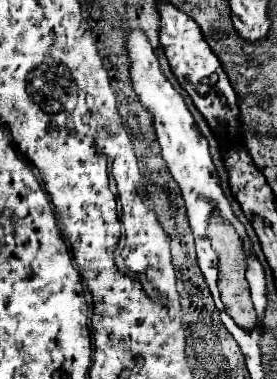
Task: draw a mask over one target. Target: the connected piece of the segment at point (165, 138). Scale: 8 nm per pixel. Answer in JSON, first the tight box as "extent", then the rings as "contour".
{"extent":[127,28,237,304],"contour":[[[127,28],[127,52],[129,52],[129,60],[131,60],[133,88],[139,94],[143,106],[149,108],[153,118],[155,118],[155,130],[157,130],[157,140],[161,144],[161,154],[167,160],[169,170],[171,170],[173,178],[177,180],[177,184],[179,184],[179,188],[183,192],[183,198],[185,198],[187,218],[189,218],[189,224],[191,224],[191,230],[193,230],[193,236],[195,236],[195,244],[197,244],[199,268],[201,268],[201,272],[205,276],[205,282],[207,282],[207,286],[211,290],[211,296],[213,296],[215,304],[221,304],[219,290],[217,290],[217,272],[219,272],[217,262],[219,260],[217,260],[217,254],[211,248],[211,242],[209,242],[205,232],[207,232],[207,222],[209,222],[209,216],[211,216],[213,210],[219,208],[219,214],[225,220],[229,220],[231,224],[237,222],[235,214],[233,214],[233,210],[229,206],[229,200],[225,198],[225,194],[221,190],[219,174],[217,174],[217,170],[213,166],[205,136],[199,132],[191,112],[185,106],[183,96],[163,76],[163,72],[159,68],[159,60],[153,54],[151,44],[147,42],[145,34],[139,28],[135,28],[135,30]]]}

